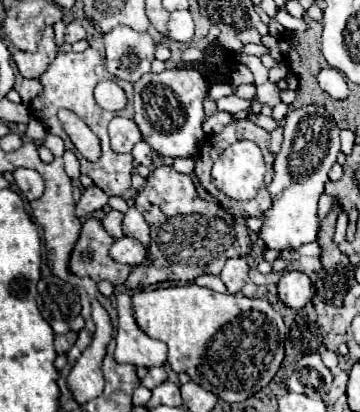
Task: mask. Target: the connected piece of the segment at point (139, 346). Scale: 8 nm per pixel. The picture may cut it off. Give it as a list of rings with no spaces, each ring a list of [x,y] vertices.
[[[116,294],[118,310],[118,334],[116,334],[116,352],[114,358],[120,364],[132,364],[136,368],[152,368],[166,364],[166,344],[146,336],[132,314],[130,294]]]

